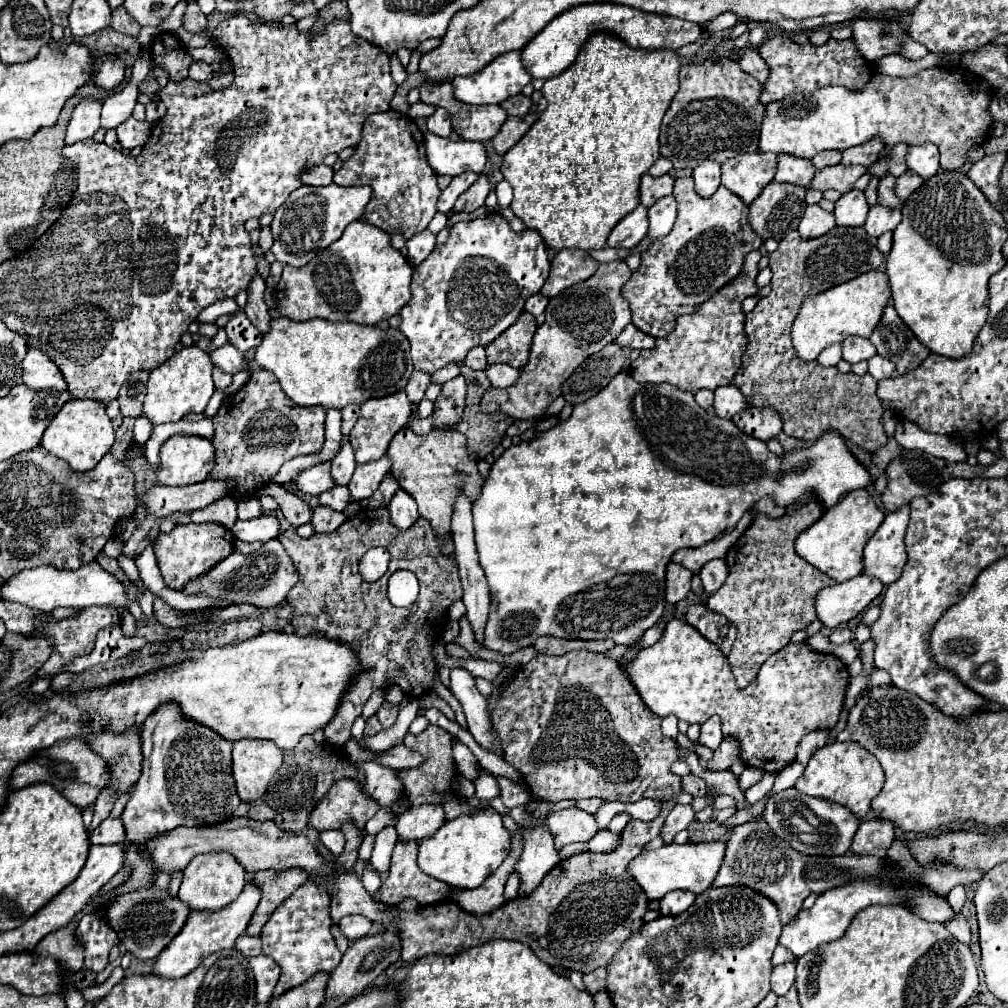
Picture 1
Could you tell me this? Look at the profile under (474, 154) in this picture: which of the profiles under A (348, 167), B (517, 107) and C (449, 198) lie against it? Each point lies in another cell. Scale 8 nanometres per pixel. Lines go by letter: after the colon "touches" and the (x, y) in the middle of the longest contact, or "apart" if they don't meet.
A: touches (425, 156)
B: apart
C: touches (465, 173)

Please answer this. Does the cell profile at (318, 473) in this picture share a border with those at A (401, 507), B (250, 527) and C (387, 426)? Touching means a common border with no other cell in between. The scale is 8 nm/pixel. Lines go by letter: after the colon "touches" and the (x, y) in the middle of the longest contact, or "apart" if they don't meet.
A: apart
B: apart
C: apart

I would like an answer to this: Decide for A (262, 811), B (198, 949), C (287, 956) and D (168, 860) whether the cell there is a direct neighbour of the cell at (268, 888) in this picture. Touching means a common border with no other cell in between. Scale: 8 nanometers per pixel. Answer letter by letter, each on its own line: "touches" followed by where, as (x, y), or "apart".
A: apart
B: touches (258, 902)
C: touches (281, 903)
D: touches (280, 870)

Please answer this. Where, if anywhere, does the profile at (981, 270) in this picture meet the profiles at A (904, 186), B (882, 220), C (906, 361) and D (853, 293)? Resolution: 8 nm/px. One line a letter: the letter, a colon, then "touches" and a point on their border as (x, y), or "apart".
A: touches (915, 191)
B: touches (900, 220)
C: touches (909, 327)
D: touches (888, 285)

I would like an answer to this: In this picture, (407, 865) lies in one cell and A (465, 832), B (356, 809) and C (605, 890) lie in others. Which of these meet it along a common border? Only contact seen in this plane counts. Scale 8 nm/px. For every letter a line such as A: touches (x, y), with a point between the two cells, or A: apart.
A: touches (430, 875)
B: apart
C: touches (383, 901)

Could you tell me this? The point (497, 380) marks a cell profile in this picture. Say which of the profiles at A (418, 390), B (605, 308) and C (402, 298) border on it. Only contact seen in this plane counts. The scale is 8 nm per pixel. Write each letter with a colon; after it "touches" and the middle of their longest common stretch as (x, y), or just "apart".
A: apart
B: touches (509, 385)
C: apart

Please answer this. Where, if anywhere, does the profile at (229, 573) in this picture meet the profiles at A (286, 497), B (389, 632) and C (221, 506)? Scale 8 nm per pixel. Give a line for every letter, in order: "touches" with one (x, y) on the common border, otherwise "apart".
A: apart
B: touches (294, 565)
C: apart

